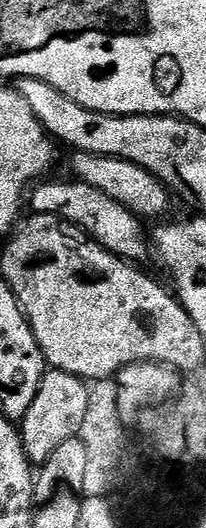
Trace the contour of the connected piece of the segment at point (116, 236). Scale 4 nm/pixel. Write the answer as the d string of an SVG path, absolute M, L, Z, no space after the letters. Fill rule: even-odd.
M69 179L69 181L48 181L37 184L30 193L32 213L41 217L51 217L60 223L75 225L97 244L110 251L116 257L133 263L142 263L150 253L150 243L144 235L143 220L122 207L117 200L111 199L98 191L98 187L90 187L90 183Z

